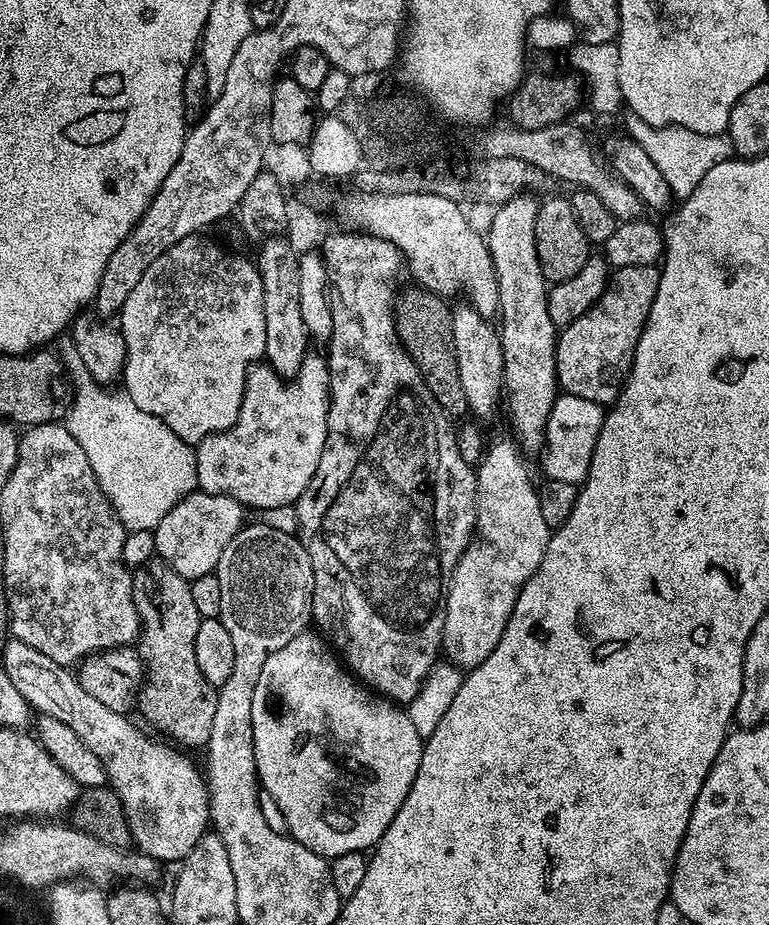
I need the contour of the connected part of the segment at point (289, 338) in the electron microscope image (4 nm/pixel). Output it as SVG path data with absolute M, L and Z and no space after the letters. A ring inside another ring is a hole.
M271 238L263 241L258 267L264 293L262 306L266 314L266 346L264 356L279 376L297 376L305 356L309 355L310 337L302 322L301 302L298 300L298 266L300 257L297 249L287 239Z

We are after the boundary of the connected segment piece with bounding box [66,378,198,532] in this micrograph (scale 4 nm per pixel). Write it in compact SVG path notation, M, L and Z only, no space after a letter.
M84 378L80 385L75 385L74 395L66 413L66 426L70 434L74 434L74 442L82 446L86 459L90 462L90 470L94 470L94 478L98 478L98 486L106 494L116 511L118 519L124 523L128 532L155 530L158 522L178 506L191 492L197 491L196 482L196 449L187 444L166 422L154 418L154 414L146 414L128 397L127 392L98 384L91 378Z

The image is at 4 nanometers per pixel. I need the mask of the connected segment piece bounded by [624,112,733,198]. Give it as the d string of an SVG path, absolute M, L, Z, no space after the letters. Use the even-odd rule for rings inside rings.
M628 112L625 117L627 135L636 140L638 146L642 146L646 154L650 154L654 166L662 170L662 178L666 178L673 197L683 198L691 194L694 186L702 182L702 178L713 166L718 166L718 162L726 162L733 155L732 144L727 135L698 134L694 130L679 128L676 124L642 122L642 118L638 118L638 114L633 112Z

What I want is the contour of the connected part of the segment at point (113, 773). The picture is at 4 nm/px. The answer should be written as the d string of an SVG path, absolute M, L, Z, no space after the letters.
M12 638L3 645L4 661L2 667L14 682L18 694L28 703L28 707L42 716L53 716L58 722L66 722L78 738L104 763L104 769L108 772L108 784L118 794L118 798L124 807L126 822L130 826L132 844L146 856L152 856L161 862L173 860L179 862L184 859L190 850L194 850L205 832L209 831L210 821L208 818L208 785L205 777L183 756L175 747L167 748L156 740L151 740L144 732L139 732L128 721L129 717L122 712L106 710L98 698L86 694L82 690L77 673L54 662L54 658L46 658L42 650L34 650L34 646L26 646L26 642Z

